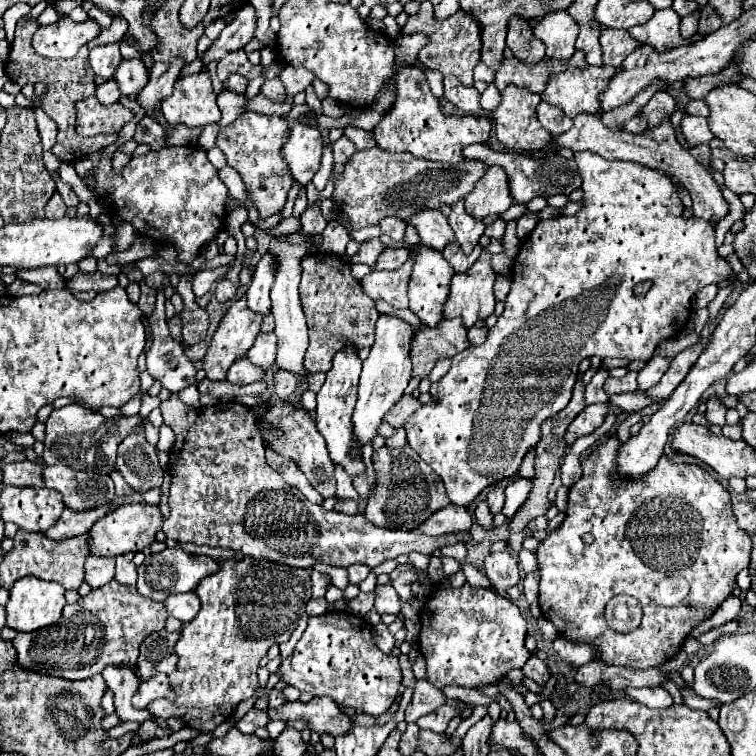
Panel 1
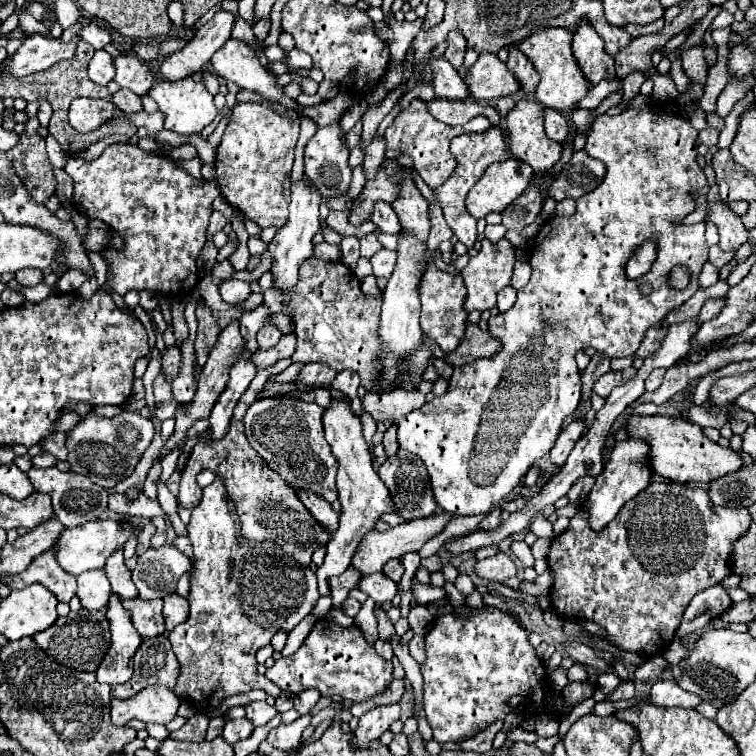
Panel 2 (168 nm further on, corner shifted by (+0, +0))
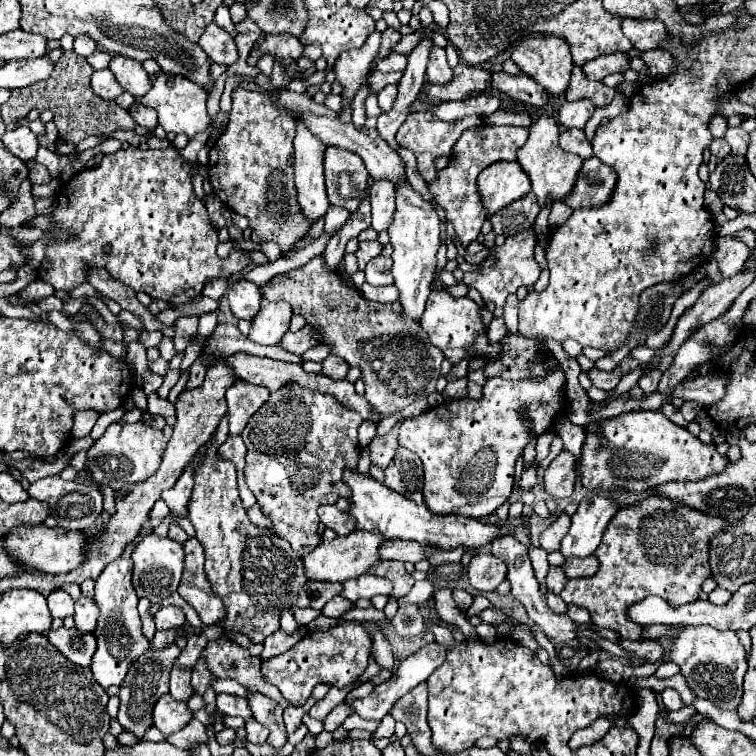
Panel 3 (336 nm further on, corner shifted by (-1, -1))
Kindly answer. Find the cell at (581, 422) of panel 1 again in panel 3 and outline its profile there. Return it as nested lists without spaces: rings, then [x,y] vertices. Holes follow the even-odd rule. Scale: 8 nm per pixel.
[[[561,452],[551,466],[545,470],[543,478],[543,488],[557,500],[571,496],[573,486],[575,486],[575,458],[569,452]]]

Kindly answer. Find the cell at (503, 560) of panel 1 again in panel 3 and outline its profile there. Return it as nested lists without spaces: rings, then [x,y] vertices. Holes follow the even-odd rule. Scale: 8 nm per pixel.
[[[477,552],[467,568],[469,582],[479,592],[491,592],[505,580],[505,564],[489,552]]]

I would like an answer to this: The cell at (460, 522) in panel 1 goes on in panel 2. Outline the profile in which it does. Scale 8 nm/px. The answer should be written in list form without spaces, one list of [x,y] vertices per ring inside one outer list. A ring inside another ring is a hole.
[[[440,511],[436,515],[430,515],[430,517],[422,517],[422,519],[414,519],[414,521],[406,521],[398,527],[392,527],[384,533],[378,533],[378,531],[372,531],[372,533],[366,533],[366,537],[362,539],[362,543],[358,545],[354,557],[352,557],[352,565],[358,567],[364,575],[370,575],[370,573],[376,573],[376,571],[382,571],[384,563],[394,559],[394,557],[400,557],[408,551],[420,551],[420,547],[432,539],[434,535],[438,535],[452,519],[454,515],[446,513],[446,511]]]

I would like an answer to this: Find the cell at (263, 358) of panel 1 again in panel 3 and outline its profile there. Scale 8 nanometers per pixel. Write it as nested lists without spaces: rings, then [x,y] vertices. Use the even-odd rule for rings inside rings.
[[[261,302],[259,314],[251,322],[249,338],[257,344],[279,344],[289,330],[289,320],[293,316],[289,302]]]

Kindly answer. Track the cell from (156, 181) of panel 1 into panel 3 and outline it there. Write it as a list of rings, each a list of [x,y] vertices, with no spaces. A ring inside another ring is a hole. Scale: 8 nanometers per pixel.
[[[169,144],[165,150],[139,150],[139,148],[127,148],[127,150],[119,150],[115,154],[107,154],[103,158],[103,162],[99,166],[93,166],[93,168],[87,168],[87,170],[81,170],[77,172],[65,186],[61,186],[57,198],[55,198],[55,210],[53,210],[53,228],[49,230],[51,234],[55,234],[57,230],[65,230],[67,234],[73,234],[73,238],[67,238],[67,240],[55,240],[51,238],[51,242],[47,244],[45,248],[45,258],[37,270],[39,278],[43,282],[49,282],[55,290],[75,290],[77,286],[81,286],[83,282],[87,282],[87,270],[89,268],[107,268],[107,272],[115,278],[115,280],[121,280],[123,284],[127,284],[129,288],[133,288],[135,292],[145,292],[149,294],[153,300],[165,300],[173,306],[179,306],[179,304],[187,304],[191,302],[195,296],[199,296],[205,288],[207,282],[213,282],[215,278],[231,278],[239,272],[243,272],[249,264],[251,264],[251,256],[241,251],[233,250],[229,258],[219,258],[216,253],[217,248],[217,230],[211,226],[211,220],[209,220],[209,214],[205,210],[205,204],[201,200],[195,198],[193,194],[193,182],[191,182],[191,176],[193,172],[197,170],[195,164],[187,162],[173,144]],[[105,244],[111,244],[111,254],[109,256],[103,256],[103,246]]]

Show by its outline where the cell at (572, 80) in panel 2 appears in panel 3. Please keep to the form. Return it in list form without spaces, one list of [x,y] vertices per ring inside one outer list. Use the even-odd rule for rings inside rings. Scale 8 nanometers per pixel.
[[[527,36],[511,54],[511,60],[537,80],[551,96],[567,90],[573,60],[567,42],[557,36]]]

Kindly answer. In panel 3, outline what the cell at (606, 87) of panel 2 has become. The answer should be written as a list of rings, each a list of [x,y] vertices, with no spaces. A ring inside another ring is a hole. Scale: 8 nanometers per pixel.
[[[587,100],[563,102],[563,106],[561,106],[561,110],[559,110],[559,124],[561,124],[565,130],[583,128],[585,122],[591,118],[593,112],[595,112],[595,106],[591,106],[591,102],[587,102]]]

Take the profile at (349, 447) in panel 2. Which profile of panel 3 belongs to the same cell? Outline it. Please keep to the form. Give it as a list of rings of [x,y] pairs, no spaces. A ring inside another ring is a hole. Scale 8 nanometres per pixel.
[[[357,470],[345,472],[345,482],[353,490],[351,496],[351,508],[349,512],[357,518],[357,528],[371,530],[375,534],[381,534],[385,540],[413,540],[423,546],[435,546],[439,550],[455,550],[455,548],[483,548],[495,538],[513,534],[513,528],[507,528],[507,532],[501,532],[497,524],[487,524],[477,518],[469,516],[437,516],[431,514],[425,506],[417,506],[415,502],[403,498],[401,494],[389,490],[385,484],[379,484],[375,478],[367,478],[357,474]]]

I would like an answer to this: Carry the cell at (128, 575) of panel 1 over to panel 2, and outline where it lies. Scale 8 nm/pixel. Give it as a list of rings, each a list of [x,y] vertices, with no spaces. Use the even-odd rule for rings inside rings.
[[[123,549],[118,550],[110,556],[110,561],[106,563],[104,571],[112,583],[112,593],[132,599],[138,595],[134,583],[132,583],[132,571],[124,565]]]

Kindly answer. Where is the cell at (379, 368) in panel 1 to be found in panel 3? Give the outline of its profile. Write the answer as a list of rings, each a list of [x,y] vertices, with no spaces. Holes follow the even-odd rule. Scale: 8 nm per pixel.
[[[403,182],[395,188],[395,214],[393,214],[393,224],[389,226],[389,238],[393,246],[393,278],[395,286],[399,290],[399,302],[403,306],[403,314],[409,318],[419,320],[425,302],[431,294],[429,284],[435,280],[433,272],[437,268],[437,250],[439,250],[439,216],[433,210],[433,206],[411,188],[409,182]]]

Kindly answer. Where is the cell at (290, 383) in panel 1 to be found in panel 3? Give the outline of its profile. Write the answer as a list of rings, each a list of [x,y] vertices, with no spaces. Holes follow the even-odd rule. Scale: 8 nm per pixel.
[[[333,354],[329,358],[325,358],[321,364],[323,364],[323,374],[333,378],[333,380],[343,380],[347,376],[347,372],[349,372],[347,362],[343,358],[339,358],[339,356],[333,356]]]

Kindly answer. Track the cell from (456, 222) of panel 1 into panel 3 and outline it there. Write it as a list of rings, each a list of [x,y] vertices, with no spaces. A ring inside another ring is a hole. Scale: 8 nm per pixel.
[[[481,124],[477,128],[465,130],[453,146],[447,168],[443,168],[439,176],[433,182],[429,182],[429,192],[433,194],[437,204],[445,210],[445,218],[447,222],[453,224],[463,246],[467,246],[479,236],[481,224],[487,220],[487,210],[483,210],[481,194],[477,190],[477,176],[493,162],[515,160],[517,150],[523,146],[523,142],[527,142],[527,138],[529,138],[529,128],[517,128],[517,126]]]

